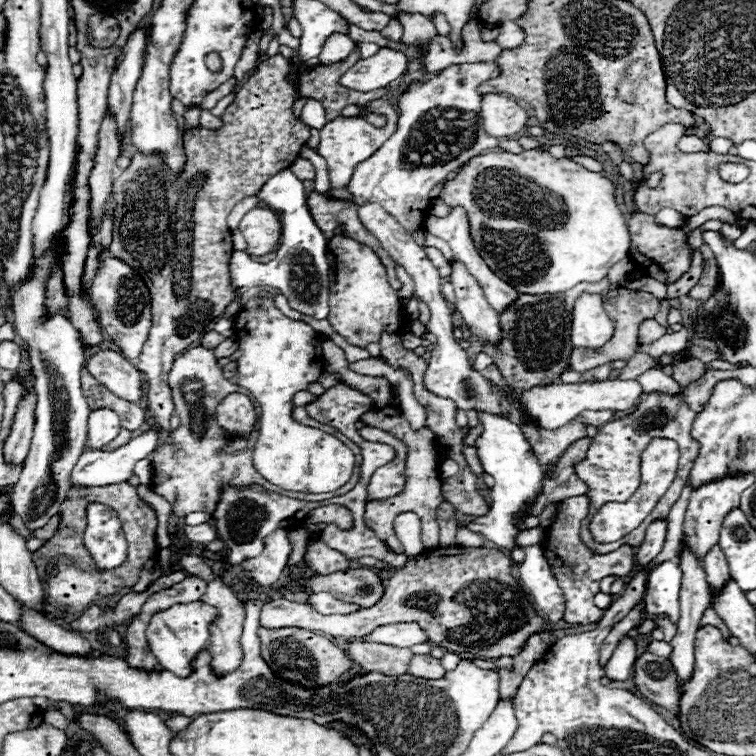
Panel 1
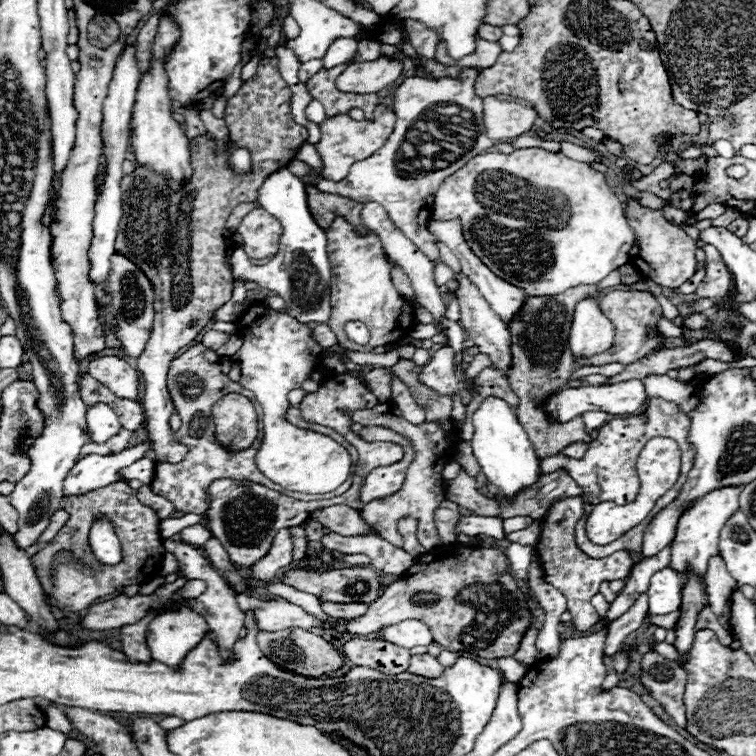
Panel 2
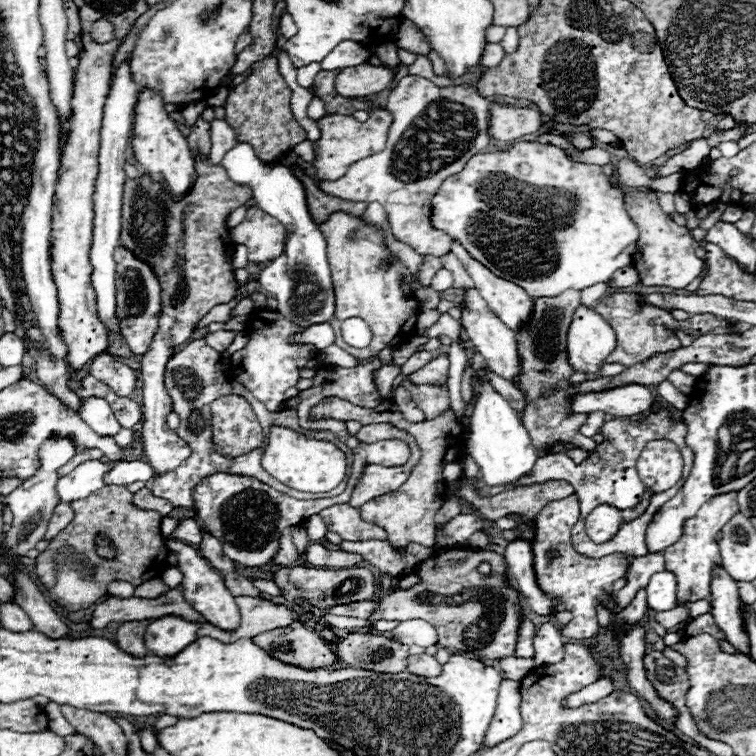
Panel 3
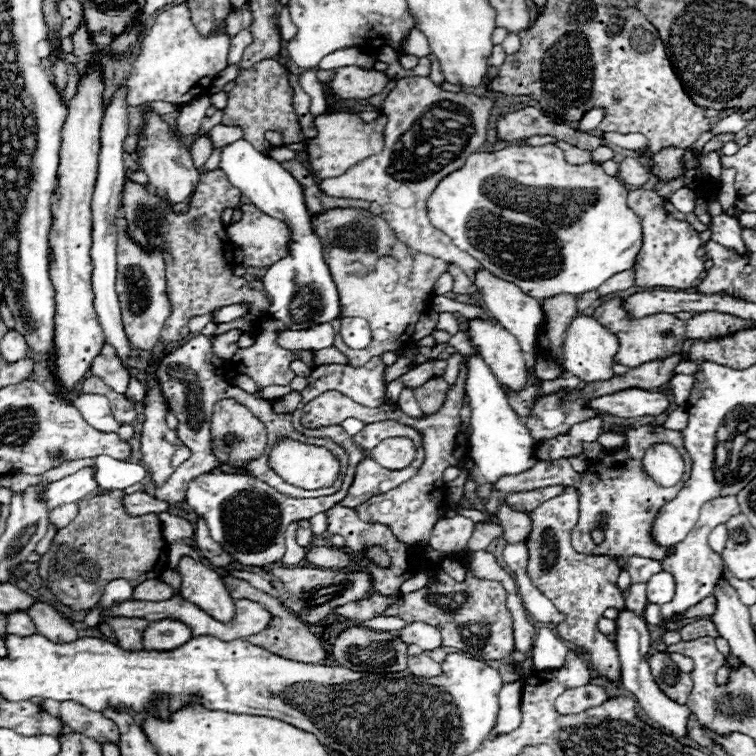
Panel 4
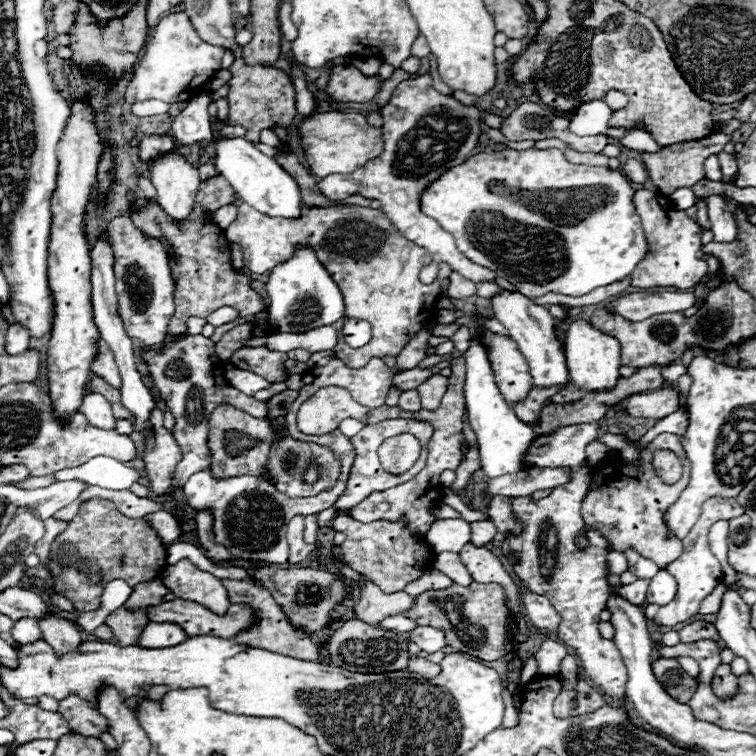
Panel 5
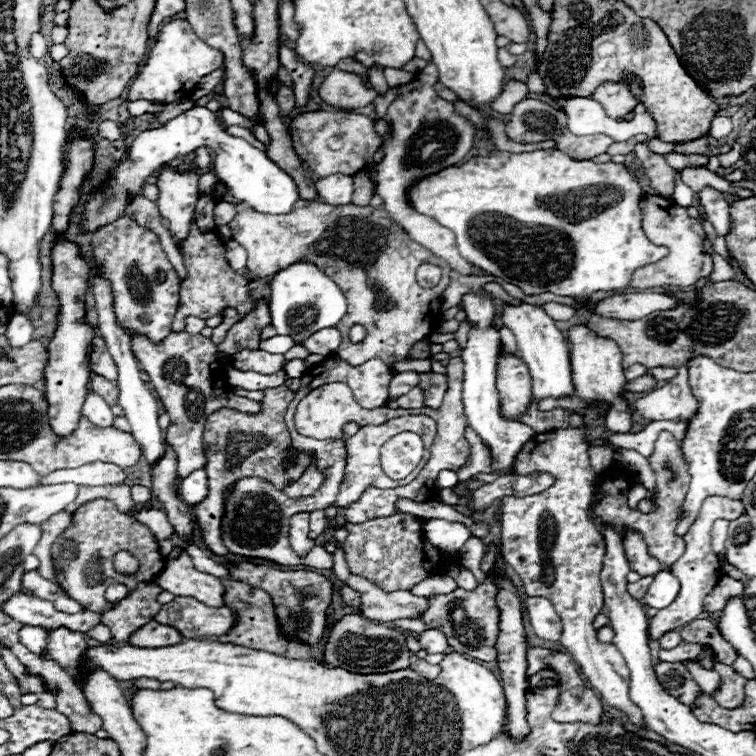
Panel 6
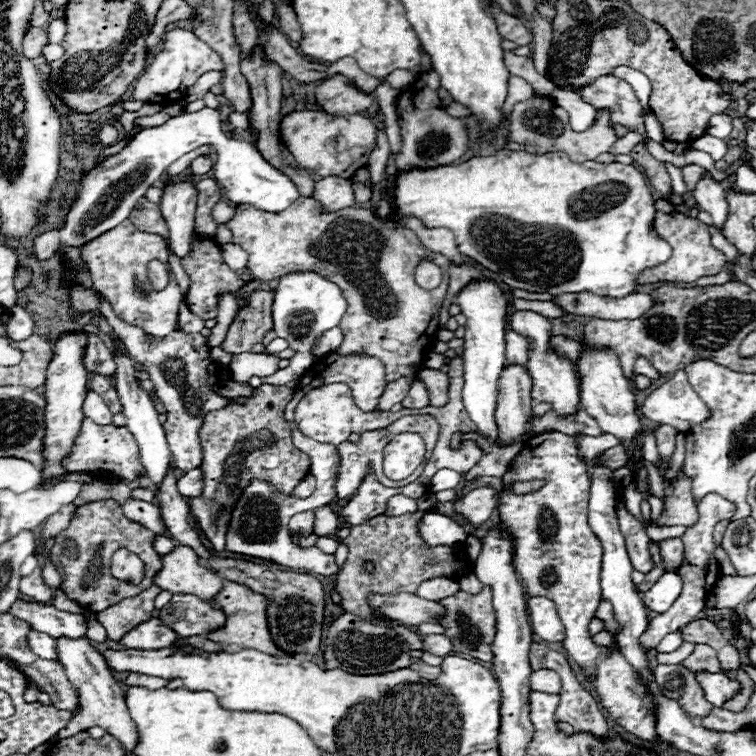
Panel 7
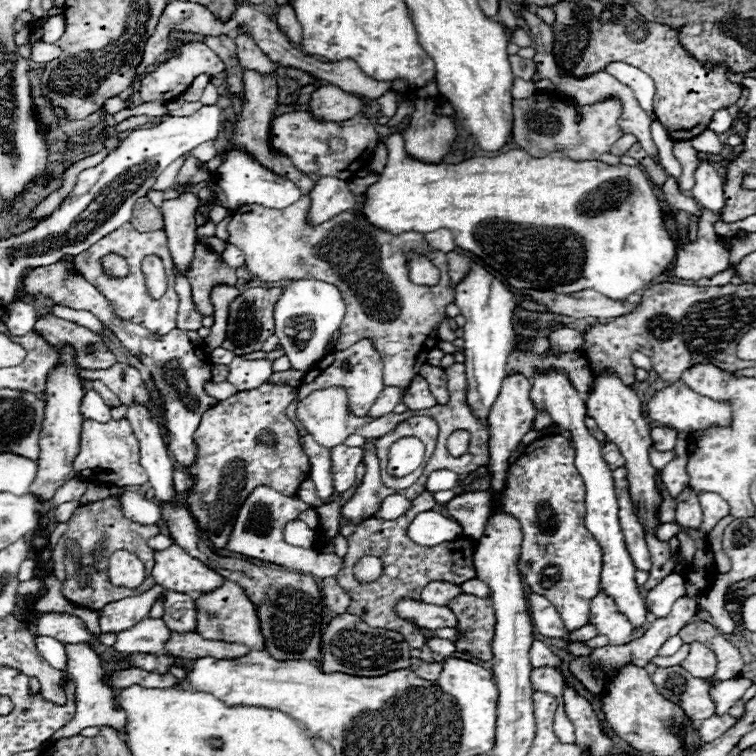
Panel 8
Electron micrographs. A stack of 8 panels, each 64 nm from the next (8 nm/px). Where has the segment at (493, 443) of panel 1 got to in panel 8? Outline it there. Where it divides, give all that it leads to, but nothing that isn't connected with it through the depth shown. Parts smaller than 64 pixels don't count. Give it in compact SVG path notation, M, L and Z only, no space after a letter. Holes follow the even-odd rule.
M472 262L472 268L468 276L454 288L456 300L454 304L460 308L462 316L466 318L464 324L464 366L466 366L466 378L468 378L468 390L466 398L470 404L470 410L482 424L488 426L488 414L492 410L494 400L498 398L502 378L506 374L506 358L514 348L514 324L512 314L516 308L516 298L512 292L508 292L506 284L488 274L482 266ZM428 510L416 516L410 526L410 538L422 546L438 546L442 542L452 542L462 534L462 526L440 512Z

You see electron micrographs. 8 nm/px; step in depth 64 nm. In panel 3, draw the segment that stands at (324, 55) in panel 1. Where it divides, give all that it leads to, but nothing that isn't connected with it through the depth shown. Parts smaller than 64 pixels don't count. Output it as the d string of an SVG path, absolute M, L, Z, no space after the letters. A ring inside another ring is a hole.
M344 40L338 44L322 62L322 70L334 70L334 68L346 68L346 66L358 66L366 62L368 52L354 40Z

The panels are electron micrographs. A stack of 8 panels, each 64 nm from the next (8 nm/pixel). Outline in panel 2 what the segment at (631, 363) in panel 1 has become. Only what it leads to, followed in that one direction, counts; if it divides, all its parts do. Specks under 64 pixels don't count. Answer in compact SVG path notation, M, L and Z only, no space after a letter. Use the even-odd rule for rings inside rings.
M704 338L704 340L700 340L696 344L690 344L690 346L684 346L684 348L660 350L658 354L646 354L642 360L632 362L620 374L610 378L608 382L614 384L614 382L632 380L632 378L642 380L648 374L666 374L668 370L676 370L676 368L682 368L682 366L692 366L692 364L698 364L706 358L714 358L714 360L720 360L720 362L740 360L722 342L718 342L718 340L712 342L712 340Z

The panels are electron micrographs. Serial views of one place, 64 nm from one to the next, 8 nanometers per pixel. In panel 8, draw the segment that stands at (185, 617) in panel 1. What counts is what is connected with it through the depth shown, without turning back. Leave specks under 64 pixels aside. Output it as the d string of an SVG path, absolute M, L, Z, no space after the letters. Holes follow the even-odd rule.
M146 618L134 628L118 634L114 648L120 654L130 652L164 652L164 644L170 638L170 628L160 618Z

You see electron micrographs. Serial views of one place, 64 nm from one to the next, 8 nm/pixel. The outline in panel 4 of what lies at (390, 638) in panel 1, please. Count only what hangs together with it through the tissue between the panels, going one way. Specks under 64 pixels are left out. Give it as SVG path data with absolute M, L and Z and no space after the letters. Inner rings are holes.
M410 622L406 624L398 636L406 642L406 644L418 644L422 650L434 650L438 646L442 646L442 636L438 632L438 628L424 624L424 622Z

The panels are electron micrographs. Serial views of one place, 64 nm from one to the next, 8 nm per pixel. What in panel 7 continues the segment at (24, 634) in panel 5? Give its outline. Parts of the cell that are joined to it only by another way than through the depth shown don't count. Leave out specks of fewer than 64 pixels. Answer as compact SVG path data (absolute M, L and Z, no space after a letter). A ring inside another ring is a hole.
M30 630L28 632L28 646L36 656L46 658L46 660L56 660L56 640L54 638L50 638L42 632Z

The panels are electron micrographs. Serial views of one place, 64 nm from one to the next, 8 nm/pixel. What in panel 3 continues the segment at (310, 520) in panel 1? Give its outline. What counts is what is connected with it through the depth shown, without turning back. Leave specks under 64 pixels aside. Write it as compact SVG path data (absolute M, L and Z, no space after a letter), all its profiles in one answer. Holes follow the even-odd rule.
M336 504L334 508L326 508L320 512L326 528L336 532L344 540L386 540L386 532L376 524L364 522L358 514L358 508L348 504Z

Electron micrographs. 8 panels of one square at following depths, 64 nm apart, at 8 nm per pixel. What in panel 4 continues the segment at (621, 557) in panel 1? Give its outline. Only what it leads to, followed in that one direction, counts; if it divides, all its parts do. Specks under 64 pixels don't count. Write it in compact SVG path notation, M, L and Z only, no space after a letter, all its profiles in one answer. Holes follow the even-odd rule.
M566 488L562 496L556 496L540 504L530 514L532 532L528 536L528 576L532 584L552 600L552 604L566 616L564 622L556 626L562 640L568 640L588 652L588 662L594 672L610 682L618 682L622 668L614 642L610 642L596 626L598 618L606 608L624 608L624 598L616 588L616 578L622 568L614 556L586 556L578 554L570 544L572 528L578 524L578 490Z

